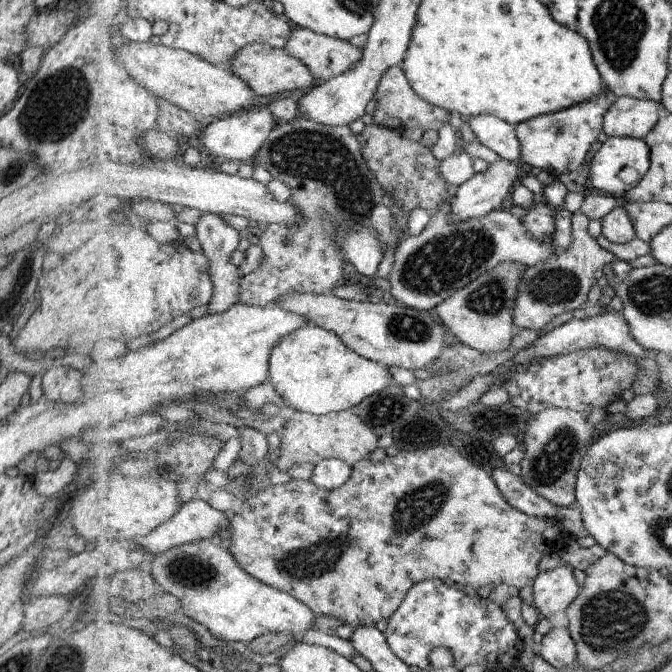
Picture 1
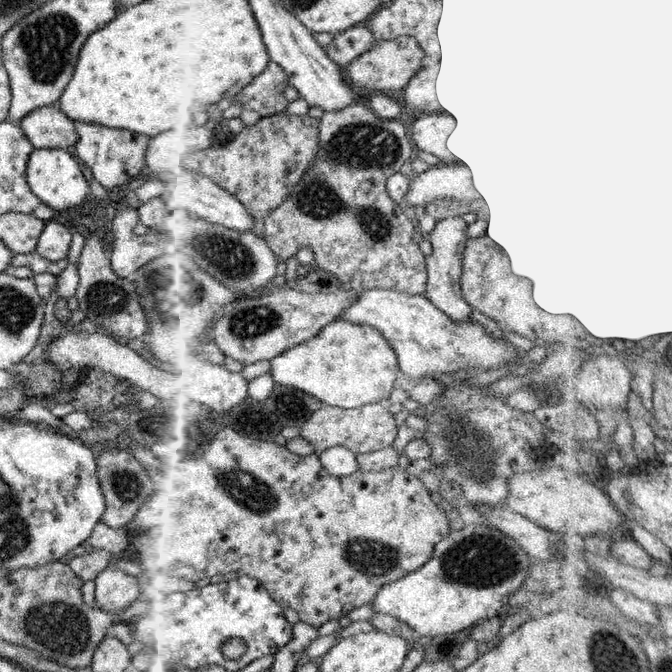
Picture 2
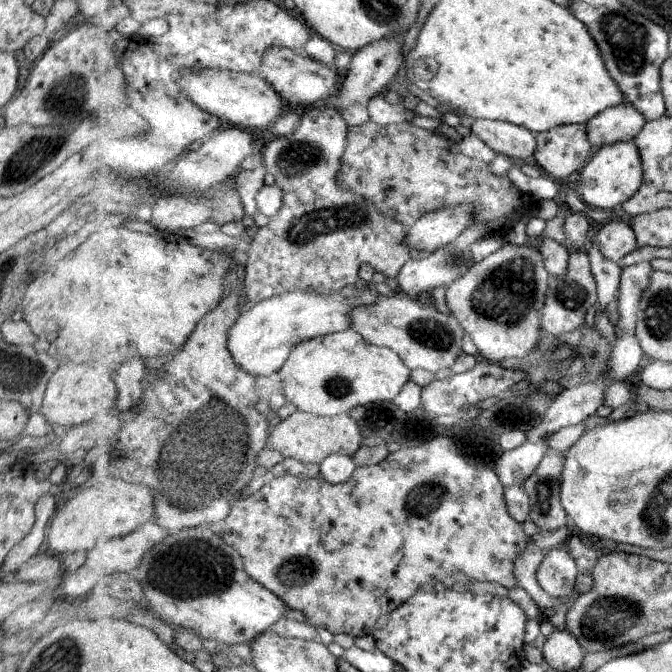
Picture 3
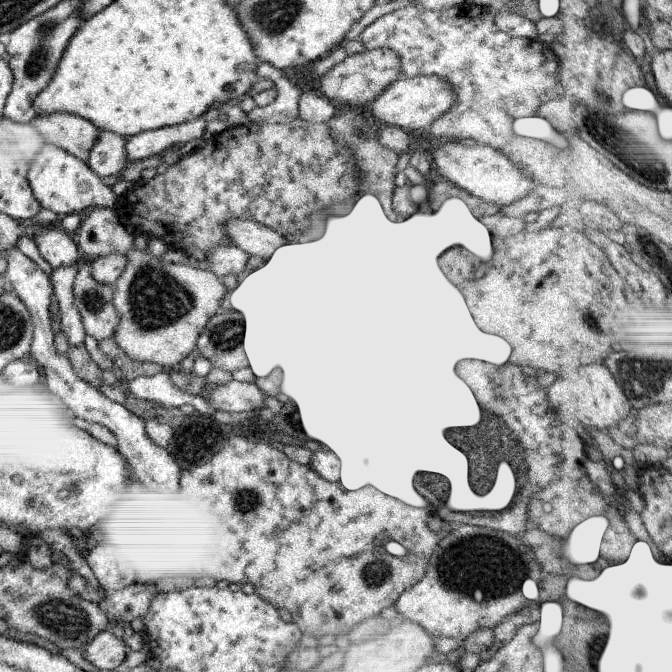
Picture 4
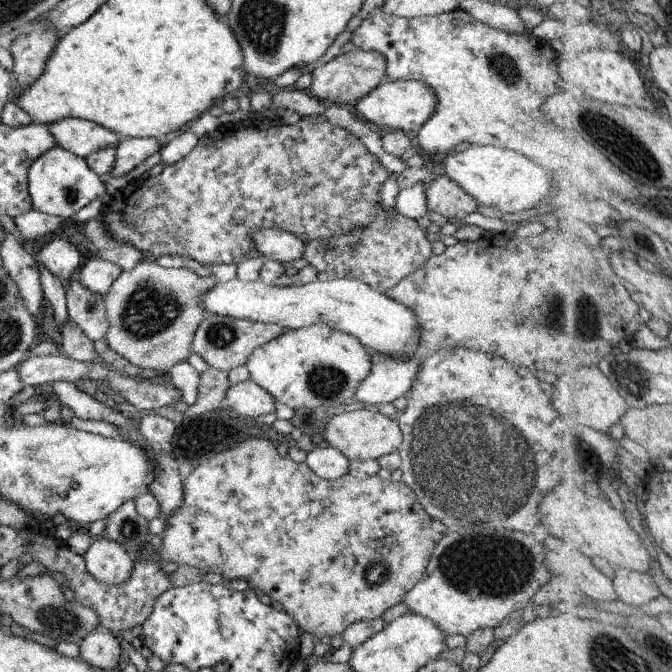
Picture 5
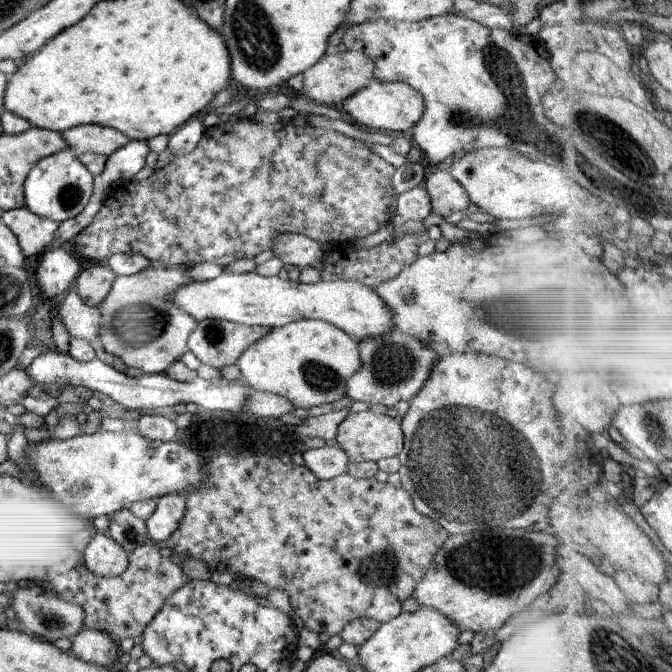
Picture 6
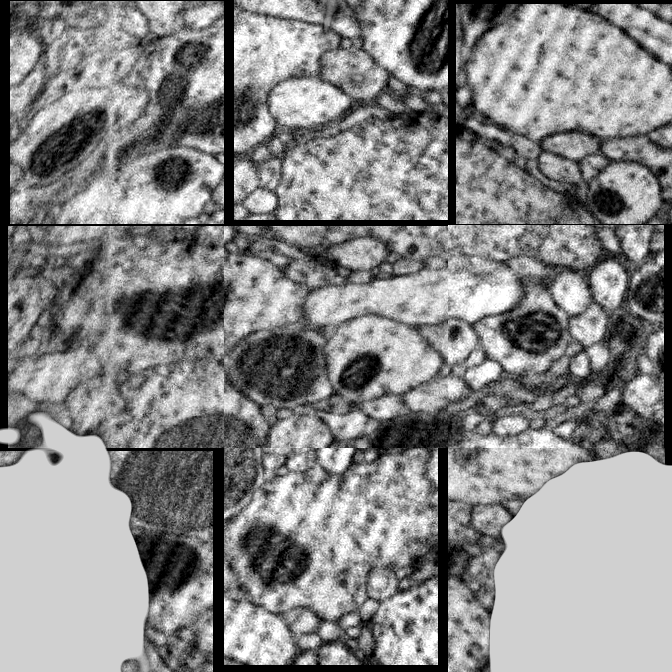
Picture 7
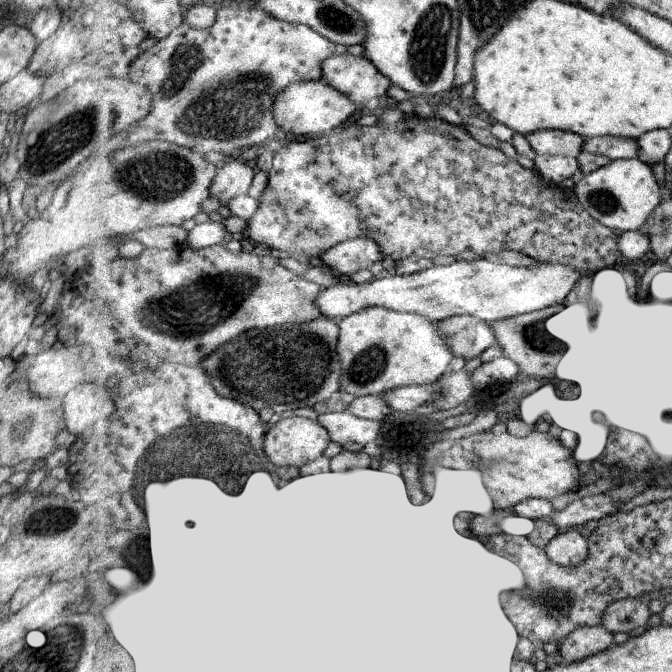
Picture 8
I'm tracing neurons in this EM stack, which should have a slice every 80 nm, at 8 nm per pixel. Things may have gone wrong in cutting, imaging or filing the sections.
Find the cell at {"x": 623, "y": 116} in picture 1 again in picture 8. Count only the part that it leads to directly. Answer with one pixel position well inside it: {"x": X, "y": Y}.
{"x": 556, "y": 142}

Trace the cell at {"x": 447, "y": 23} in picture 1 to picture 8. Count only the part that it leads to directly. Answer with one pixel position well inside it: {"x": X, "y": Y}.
{"x": 555, "y": 66}

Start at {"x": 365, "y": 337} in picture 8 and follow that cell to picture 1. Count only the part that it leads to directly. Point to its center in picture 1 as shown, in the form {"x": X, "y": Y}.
{"x": 312, "y": 370}

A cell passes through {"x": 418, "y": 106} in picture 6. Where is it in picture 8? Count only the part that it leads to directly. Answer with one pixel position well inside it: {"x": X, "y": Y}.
{"x": 309, "y": 108}

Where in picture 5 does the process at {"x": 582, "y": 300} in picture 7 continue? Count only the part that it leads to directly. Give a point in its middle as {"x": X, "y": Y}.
{"x": 97, "y": 275}

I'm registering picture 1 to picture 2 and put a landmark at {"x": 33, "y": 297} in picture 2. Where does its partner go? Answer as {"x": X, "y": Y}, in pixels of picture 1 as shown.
{"x": 638, "y": 288}

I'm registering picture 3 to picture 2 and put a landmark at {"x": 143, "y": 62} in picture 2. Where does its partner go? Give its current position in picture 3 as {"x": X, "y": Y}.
{"x": 528, "y": 53}

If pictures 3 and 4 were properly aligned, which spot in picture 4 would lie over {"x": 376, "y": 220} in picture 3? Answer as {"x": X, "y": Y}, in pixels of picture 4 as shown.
{"x": 295, "y": 220}

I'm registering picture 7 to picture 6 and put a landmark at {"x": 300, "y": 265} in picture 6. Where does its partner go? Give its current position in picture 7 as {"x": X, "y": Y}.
{"x": 371, "y": 266}

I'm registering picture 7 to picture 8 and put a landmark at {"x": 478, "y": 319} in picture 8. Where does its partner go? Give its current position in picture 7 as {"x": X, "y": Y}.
{"x": 469, "y": 320}

